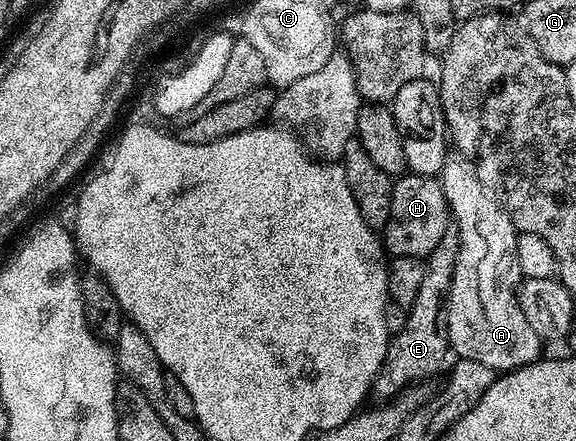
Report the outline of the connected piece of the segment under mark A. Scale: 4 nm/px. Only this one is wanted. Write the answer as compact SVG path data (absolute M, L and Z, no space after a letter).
M447 159L440 173L442 189L458 233L458 257L446 302L450 347L455 357L484 362L484 366L488 366L495 374L513 372L515 368L538 363L544 347L542 337L532 330L532 326L528 326L528 318L524 318L524 310L518 301L517 291L524 279L516 258L518 232L498 196L491 188L484 186L475 165L469 159L458 159L462 160Z

